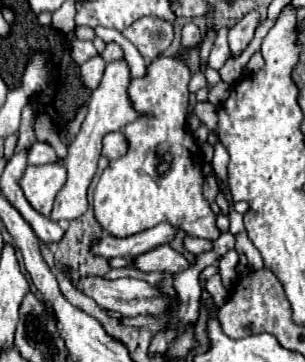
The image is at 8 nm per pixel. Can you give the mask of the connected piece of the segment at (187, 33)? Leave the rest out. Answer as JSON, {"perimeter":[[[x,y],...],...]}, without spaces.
{"perimeter":[[[186,23],[186,27],[182,29],[182,45],[184,47],[194,47],[200,41],[200,31],[194,23]]]}

